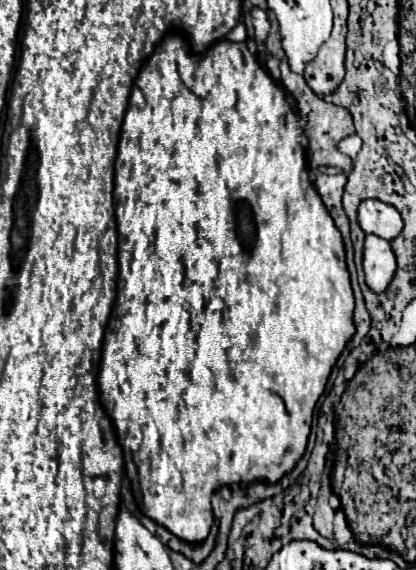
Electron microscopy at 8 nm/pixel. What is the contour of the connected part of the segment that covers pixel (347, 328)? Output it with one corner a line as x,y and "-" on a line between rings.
169,33
155,49
155,53
145,61
143,69
139,71
139,77
135,79
133,85
133,93
131,93
131,101
129,101
129,109
123,121
123,129
121,129
121,139
119,139
119,149
117,149
117,161
115,161
115,219
117,219
117,233
119,233
119,247
117,247
117,265
119,265
119,277
117,277
117,297
115,297
115,305
111,309
111,317
107,323
107,333
103,337
103,349
101,349
101,367
99,367
99,397
101,397
101,405
107,411
107,415
113,421
119,445
123,449
123,459
125,459
125,471
127,477
131,481
133,487
133,495
137,497
137,505
139,511
143,515
147,515
151,521
155,521
157,525
165,527
167,531
171,531
175,537
179,537
185,543
203,543
211,531
211,525
215,521
213,517
213,507
211,507
211,497
217,489
221,489
223,485
239,485
239,483
257,483
257,481
265,481
269,485
279,483
279,479
293,471
297,461
303,457
309,435
311,435
311,423
313,423
313,409
319,401
319,397
325,391
327,379
331,375
331,369
337,363
337,357
341,355
341,351
345,349
347,341
355,335
355,323
353,323
353,309
355,309
355,297
353,297
353,289
351,289
351,281
349,281
349,271
347,271
347,263
345,263
345,245
341,239
339,229
335,227
333,217
329,215
327,207
323,205
321,195
317,193
317,189
313,187
309,173
307,173
307,161
305,161
305,147
303,147
303,121
299,117
299,113
295,113
295,101
271,79
271,75
265,71
265,67
249,53
245,43
231,43
227,39
219,41
217,45
213,45
207,55
199,57
195,53
191,53
191,49
187,47
185,39
179,33

